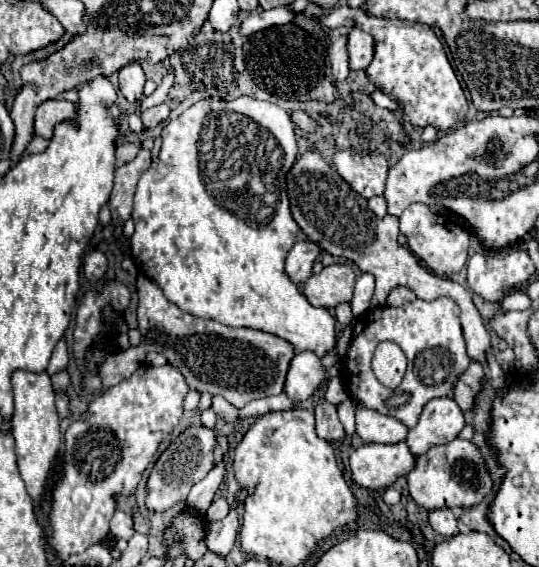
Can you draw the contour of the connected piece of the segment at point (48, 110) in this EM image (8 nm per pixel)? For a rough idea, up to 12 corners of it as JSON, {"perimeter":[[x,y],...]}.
{"perimeter":[[46,100],[36,110],[34,130],[50,138],[54,126],[76,122],[76,104]]}

